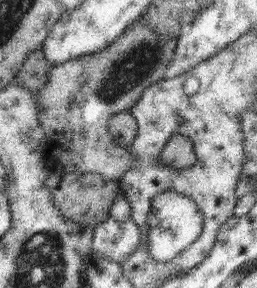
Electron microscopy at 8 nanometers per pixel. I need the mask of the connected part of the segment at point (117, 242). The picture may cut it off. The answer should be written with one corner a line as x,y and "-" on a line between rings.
109,217
94,227
92,249
93,252
120,264
137,250
141,240
145,239
140,235
139,227
133,220
120,222

